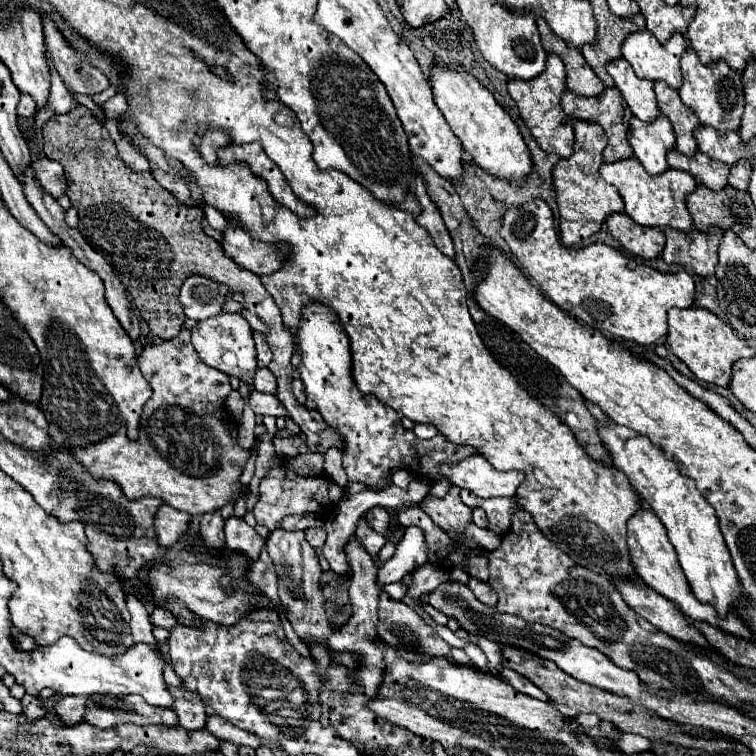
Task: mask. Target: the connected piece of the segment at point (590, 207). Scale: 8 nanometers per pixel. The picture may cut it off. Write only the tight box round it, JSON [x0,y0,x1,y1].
[554,122,624,246]

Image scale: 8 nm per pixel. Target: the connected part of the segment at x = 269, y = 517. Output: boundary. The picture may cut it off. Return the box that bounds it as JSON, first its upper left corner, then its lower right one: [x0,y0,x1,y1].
[254,466,346,530]

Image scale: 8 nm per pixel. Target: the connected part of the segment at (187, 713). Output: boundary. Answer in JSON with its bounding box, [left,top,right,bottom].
[170,688,206,730]

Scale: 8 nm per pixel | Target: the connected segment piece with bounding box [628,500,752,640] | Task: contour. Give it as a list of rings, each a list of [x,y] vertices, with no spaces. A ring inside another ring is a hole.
[[[642,500],[642,508],[628,520],[628,550],[630,550],[630,558],[632,558],[632,564],[636,568],[636,574],[652,590],[666,596],[674,604],[680,604],[680,608],[682,608],[682,612],[686,612],[686,616],[694,616],[694,620],[710,620],[714,626],[718,626],[734,636],[742,636],[746,640],[752,638],[750,630],[736,616],[730,616],[730,620],[724,620],[722,624],[718,624],[718,620],[714,620],[714,610],[710,606],[698,604],[698,600],[694,600],[694,594],[690,592],[690,586],[686,584],[686,576],[676,560],[674,546],[670,544],[670,540],[666,536],[666,528],[660,522],[660,518],[652,512],[652,508],[648,508],[648,504],[644,500]]]

